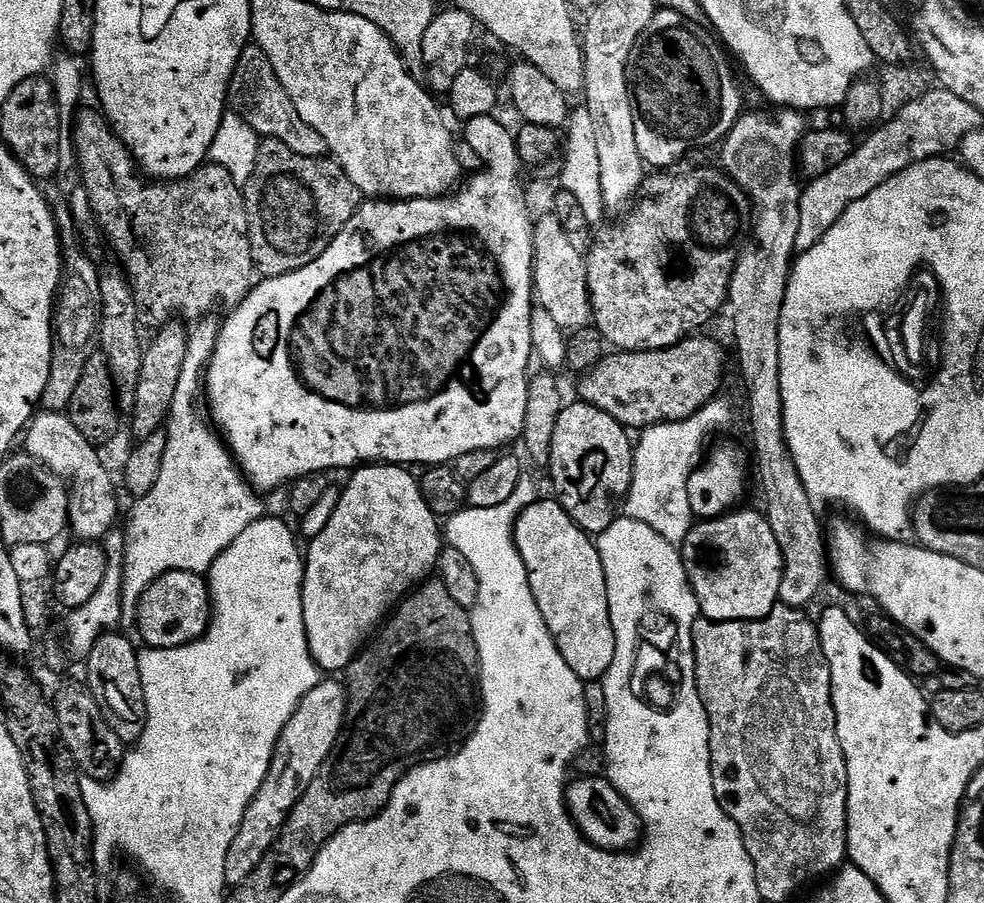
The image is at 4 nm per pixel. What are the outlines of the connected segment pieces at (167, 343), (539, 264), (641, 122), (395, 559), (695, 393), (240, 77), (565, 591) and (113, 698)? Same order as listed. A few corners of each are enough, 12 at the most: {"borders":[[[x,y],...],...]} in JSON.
{"borders":[[[169,322],[144,349],[130,413],[137,441],[167,425],[189,329]],[[555,214],[535,221],[534,300],[566,330],[593,323],[588,262]],[[658,10],[628,59],[649,169],[742,115],[725,45]],[[357,467],[306,548],[302,614],[347,670],[440,563],[407,467]],[[689,335],[617,351],[579,399],[628,430],[685,420],[717,399],[724,348]],[[255,42],[228,84],[231,111],[294,154],[329,155]],[[555,499],[516,519],[538,610],[570,670],[616,653],[597,541]],[[116,630],[86,657],[86,687],[125,746],[142,738],[140,652]]]}

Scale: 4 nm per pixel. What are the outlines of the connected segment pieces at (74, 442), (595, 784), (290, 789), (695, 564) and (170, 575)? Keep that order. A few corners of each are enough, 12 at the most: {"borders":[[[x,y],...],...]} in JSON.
{"borders":[[[37,411],[23,451],[66,478],[81,541],[117,527],[116,484],[67,411]],[[600,776],[573,779],[564,802],[595,848],[635,849],[640,816]],[[321,679],[282,730],[272,765],[222,853],[246,882],[330,758],[348,690]],[[763,511],[693,523],[682,545],[705,620],[761,620],[784,559]],[[167,572],[142,594],[149,648],[208,633],[212,593],[198,572]]]}

